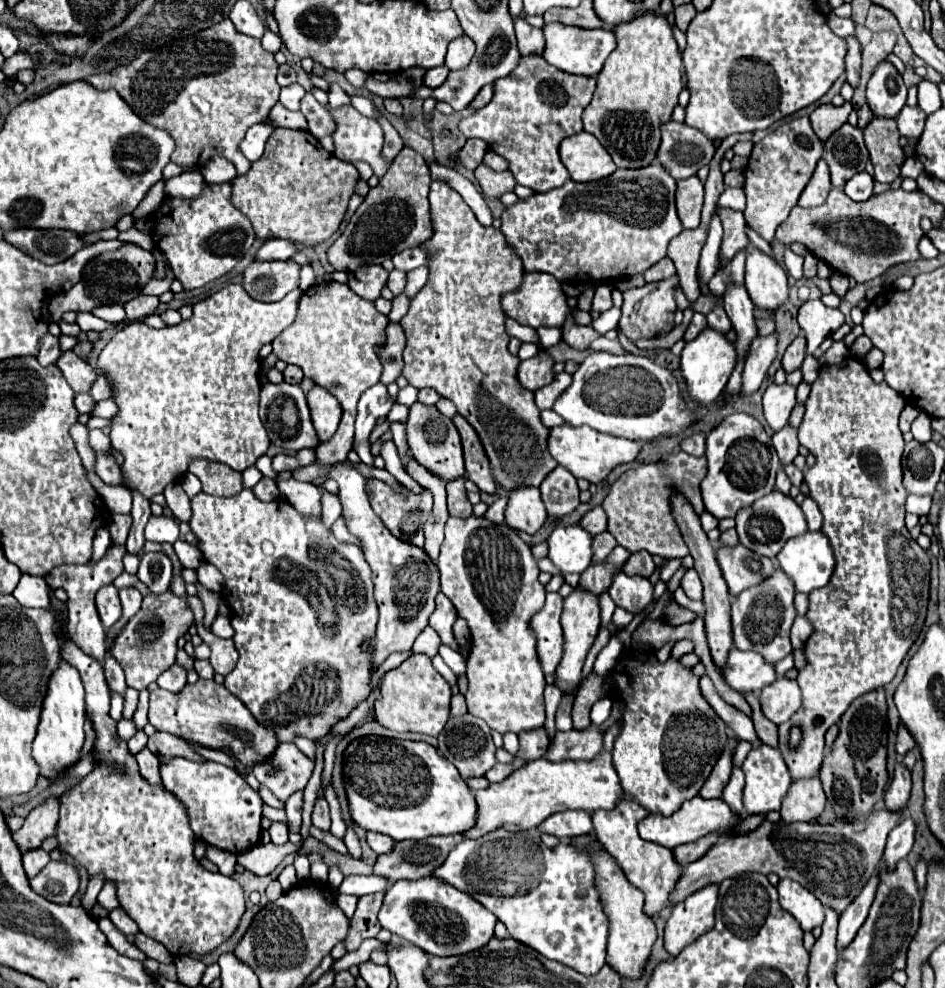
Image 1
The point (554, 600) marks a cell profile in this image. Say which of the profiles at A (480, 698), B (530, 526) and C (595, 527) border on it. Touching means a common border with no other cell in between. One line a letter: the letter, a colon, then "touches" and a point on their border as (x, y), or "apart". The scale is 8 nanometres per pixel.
A: touches (535, 637)
B: apart
C: apart

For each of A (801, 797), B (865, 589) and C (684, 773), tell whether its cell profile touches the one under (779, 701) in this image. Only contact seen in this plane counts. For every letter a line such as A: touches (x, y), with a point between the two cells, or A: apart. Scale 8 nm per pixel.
A: apart
B: touches (800, 704)
C: apart

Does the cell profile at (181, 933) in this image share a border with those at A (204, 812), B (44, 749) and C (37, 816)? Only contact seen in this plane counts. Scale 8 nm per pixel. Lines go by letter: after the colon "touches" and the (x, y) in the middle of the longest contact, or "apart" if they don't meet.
A: touches (185, 808)
B: touches (81, 682)
C: touches (58, 817)

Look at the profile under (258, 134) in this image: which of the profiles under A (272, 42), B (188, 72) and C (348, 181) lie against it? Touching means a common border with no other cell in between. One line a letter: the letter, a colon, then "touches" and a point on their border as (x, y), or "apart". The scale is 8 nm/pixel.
A: apart
B: touches (244, 138)
C: touches (264, 146)

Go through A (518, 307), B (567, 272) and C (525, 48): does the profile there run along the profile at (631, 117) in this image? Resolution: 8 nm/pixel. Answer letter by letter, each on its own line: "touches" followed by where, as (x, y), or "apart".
A: apart
B: touches (636, 168)
C: apart

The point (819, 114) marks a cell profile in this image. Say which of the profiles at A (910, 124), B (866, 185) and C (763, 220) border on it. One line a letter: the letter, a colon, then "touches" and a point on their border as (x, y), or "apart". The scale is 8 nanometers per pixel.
A: apart
B: apart
C: touches (814, 131)

